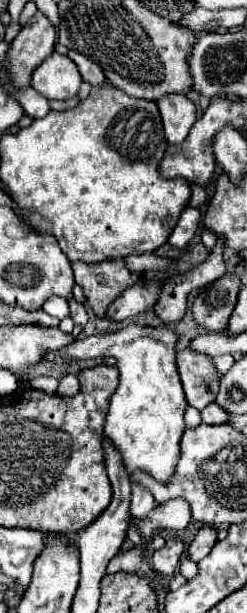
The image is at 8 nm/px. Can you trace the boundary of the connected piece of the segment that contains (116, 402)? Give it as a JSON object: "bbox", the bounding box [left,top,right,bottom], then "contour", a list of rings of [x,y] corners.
{"bbox":[46,324,188,482],"contour":[[[128,324],[122,330],[114,334],[104,336],[88,336],[84,340],[74,340],[70,346],[60,350],[60,354],[48,354],[46,360],[62,360],[62,362],[76,362],[84,360],[84,356],[114,356],[120,370],[120,384],[118,390],[112,396],[110,410],[106,414],[104,434],[116,442],[116,448],[120,450],[128,474],[136,470],[148,470],[156,480],[168,482],[172,476],[172,470],[176,468],[176,458],[180,456],[180,438],[184,432],[184,410],[188,408],[180,374],[176,368],[176,342],[178,334],[170,326],[142,326],[142,324]]]}

